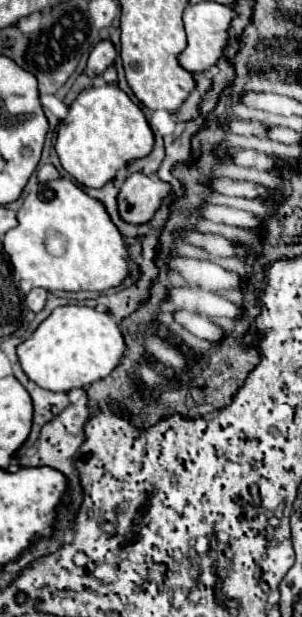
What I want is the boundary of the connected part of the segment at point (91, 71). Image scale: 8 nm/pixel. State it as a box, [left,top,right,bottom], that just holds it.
[86,39,116,77]

